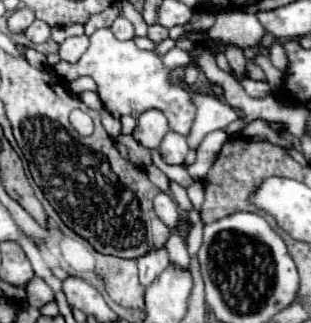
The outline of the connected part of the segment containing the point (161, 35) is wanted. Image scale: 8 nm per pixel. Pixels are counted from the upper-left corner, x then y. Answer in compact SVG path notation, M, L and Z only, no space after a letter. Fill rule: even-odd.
M153 24L153 26L149 26L149 40L151 42L155 42L155 44L159 44L161 40L165 40L167 36L169 36L169 30L165 28L165 26L159 26L159 24Z

